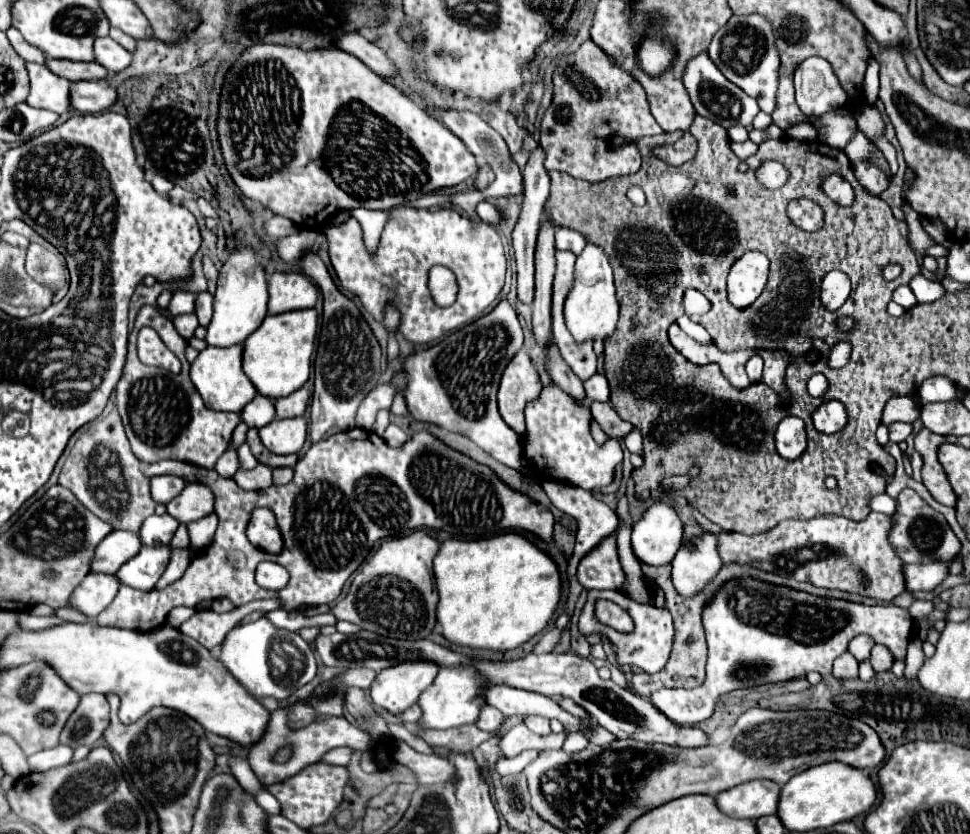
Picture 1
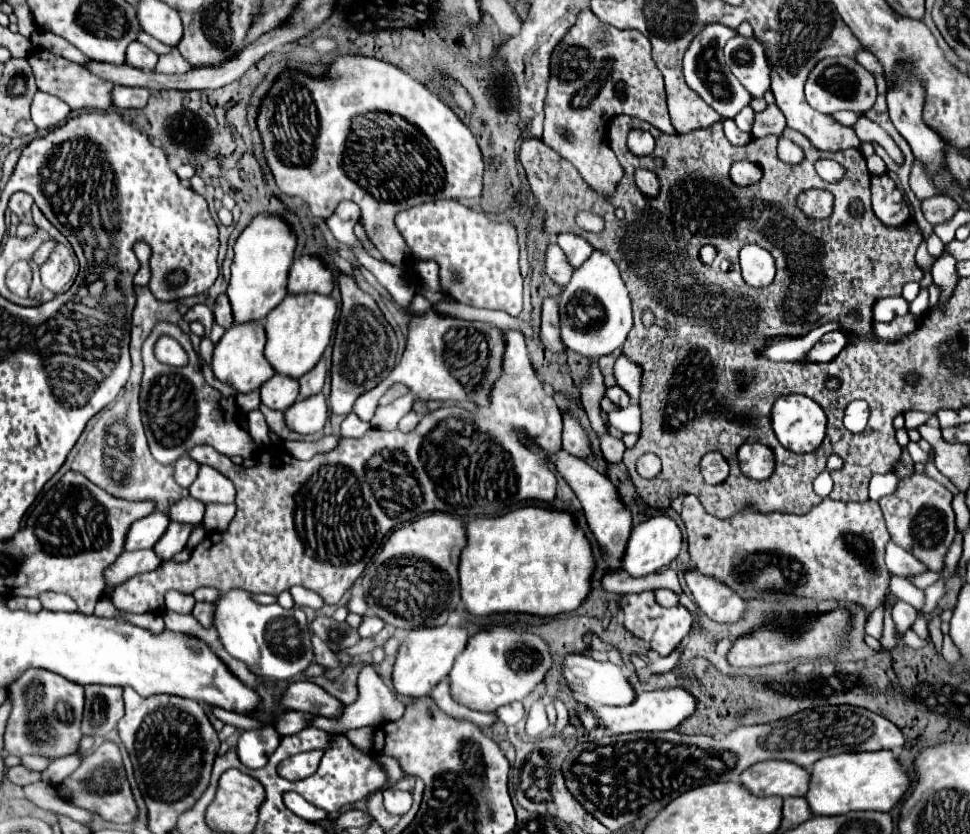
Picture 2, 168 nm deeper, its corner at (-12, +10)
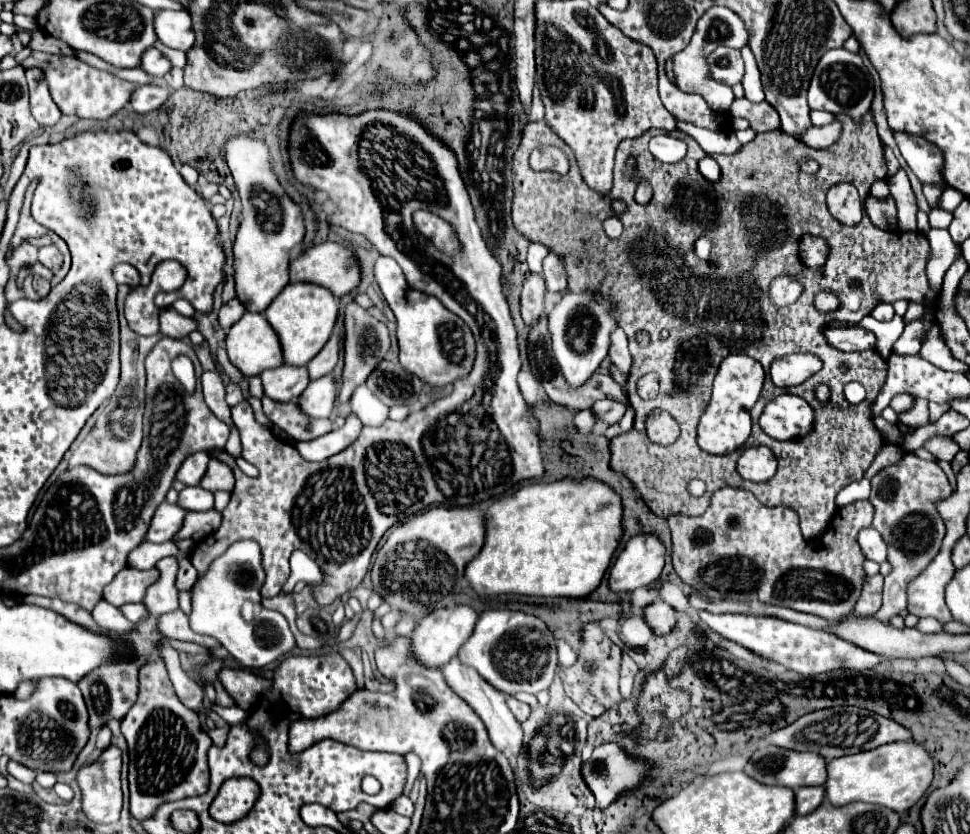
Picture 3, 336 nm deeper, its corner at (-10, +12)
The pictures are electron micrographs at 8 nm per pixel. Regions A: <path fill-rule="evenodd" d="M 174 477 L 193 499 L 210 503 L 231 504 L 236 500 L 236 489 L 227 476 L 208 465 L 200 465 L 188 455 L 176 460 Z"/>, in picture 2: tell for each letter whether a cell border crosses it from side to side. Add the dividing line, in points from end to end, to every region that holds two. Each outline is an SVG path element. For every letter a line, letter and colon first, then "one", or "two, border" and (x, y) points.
A: two, border (201, 465), (196, 478), (188, 486), (188, 489)

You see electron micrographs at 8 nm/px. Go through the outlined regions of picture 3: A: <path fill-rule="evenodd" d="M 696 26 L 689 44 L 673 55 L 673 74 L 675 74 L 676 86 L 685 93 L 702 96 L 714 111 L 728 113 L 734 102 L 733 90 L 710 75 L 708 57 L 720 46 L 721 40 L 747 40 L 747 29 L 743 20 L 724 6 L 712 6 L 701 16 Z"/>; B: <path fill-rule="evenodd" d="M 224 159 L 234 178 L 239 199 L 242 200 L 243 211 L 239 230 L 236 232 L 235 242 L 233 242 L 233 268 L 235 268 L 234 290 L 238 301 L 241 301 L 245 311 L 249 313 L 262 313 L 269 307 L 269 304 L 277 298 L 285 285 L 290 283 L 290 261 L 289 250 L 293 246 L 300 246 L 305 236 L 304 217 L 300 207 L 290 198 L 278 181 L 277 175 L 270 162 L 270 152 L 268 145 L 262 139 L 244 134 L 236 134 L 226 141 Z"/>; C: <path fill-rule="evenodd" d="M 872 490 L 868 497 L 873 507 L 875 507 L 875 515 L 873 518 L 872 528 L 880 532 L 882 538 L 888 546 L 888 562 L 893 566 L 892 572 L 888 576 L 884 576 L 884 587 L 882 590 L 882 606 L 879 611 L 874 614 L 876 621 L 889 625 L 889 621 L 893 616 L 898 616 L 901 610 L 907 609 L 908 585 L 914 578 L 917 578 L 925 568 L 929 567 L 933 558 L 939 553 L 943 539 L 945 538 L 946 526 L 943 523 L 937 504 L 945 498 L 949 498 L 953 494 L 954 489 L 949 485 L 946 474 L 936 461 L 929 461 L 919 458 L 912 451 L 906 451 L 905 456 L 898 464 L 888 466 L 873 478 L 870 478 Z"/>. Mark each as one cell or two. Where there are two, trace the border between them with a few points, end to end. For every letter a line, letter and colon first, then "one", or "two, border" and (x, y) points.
A: one
B: one
C: one

